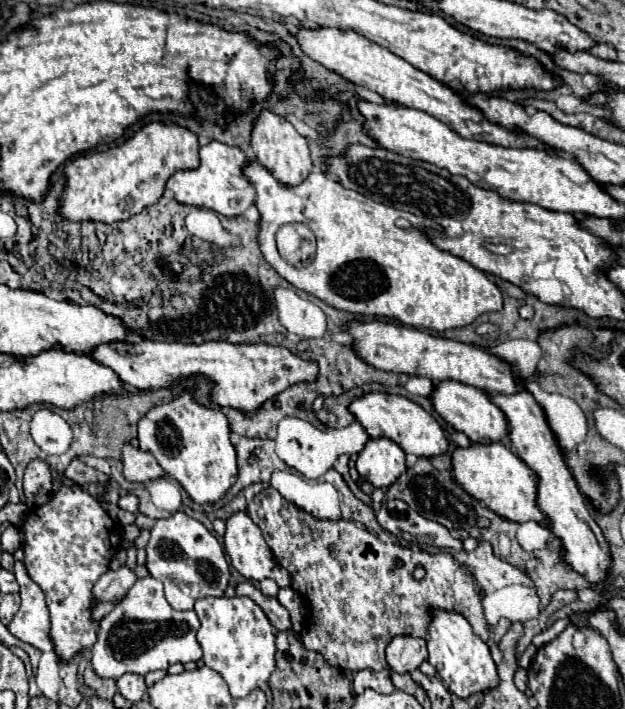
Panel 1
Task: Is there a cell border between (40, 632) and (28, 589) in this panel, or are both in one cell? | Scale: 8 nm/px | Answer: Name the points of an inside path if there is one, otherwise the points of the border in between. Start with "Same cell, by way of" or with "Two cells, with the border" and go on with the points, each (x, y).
Same cell, by way of (36, 633), (39, 599)

